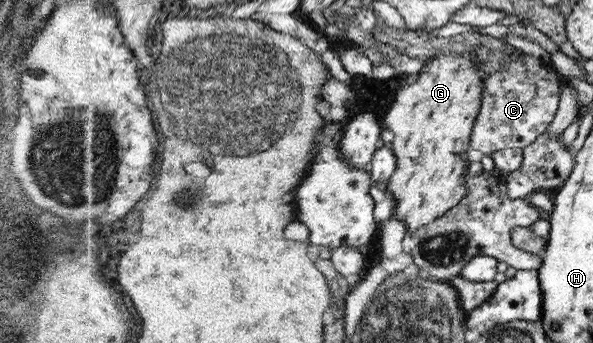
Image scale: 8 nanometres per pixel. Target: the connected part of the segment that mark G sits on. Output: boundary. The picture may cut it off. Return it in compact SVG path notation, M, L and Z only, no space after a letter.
M470 52L434 55L434 59L424 64L422 71L417 74L414 84L406 84L397 91L396 100L384 117L384 128L389 128L394 133L390 146L397 162L394 174L386 182L386 191L394 195L394 215L406 223L408 234L447 214L467 194L466 151L471 146L471 135L485 92L482 74Z

